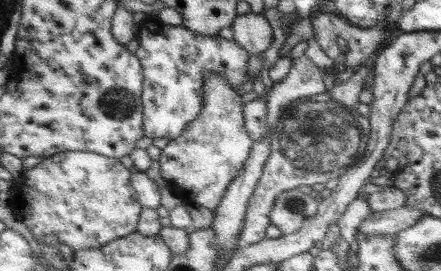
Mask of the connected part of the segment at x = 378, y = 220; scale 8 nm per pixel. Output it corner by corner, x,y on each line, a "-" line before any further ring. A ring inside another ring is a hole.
404,205
396,209
373,212
371,217
361,223
359,229
363,235
394,235
413,227
425,216
422,209

